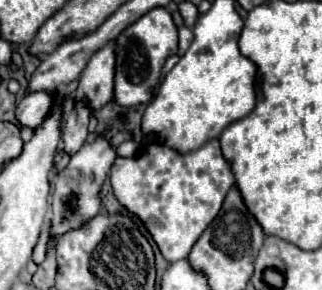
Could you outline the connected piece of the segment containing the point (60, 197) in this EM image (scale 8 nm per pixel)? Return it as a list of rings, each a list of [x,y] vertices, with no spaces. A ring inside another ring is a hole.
[[[101,136],[93,144],[85,144],[77,154],[71,156],[71,162],[55,180],[55,188],[53,188],[53,196],[51,196],[51,218],[49,218],[47,226],[41,230],[41,236],[37,240],[37,246],[33,252],[35,264],[41,264],[45,260],[47,248],[51,244],[55,244],[65,232],[81,228],[81,224],[89,222],[93,216],[97,216],[101,212],[101,198],[99,198],[101,186],[103,186],[115,158],[117,158],[115,150]]]

